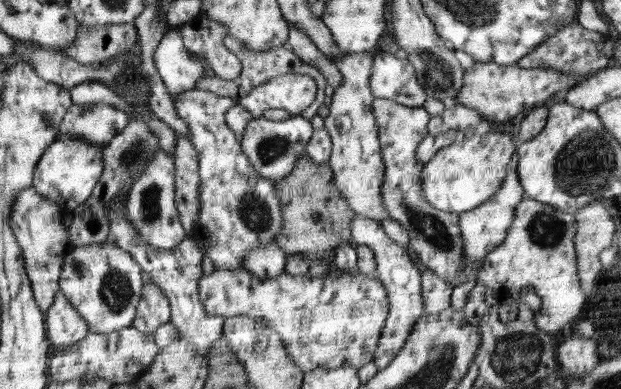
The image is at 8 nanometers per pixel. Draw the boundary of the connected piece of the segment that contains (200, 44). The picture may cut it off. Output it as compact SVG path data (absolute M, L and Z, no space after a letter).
M197 16L180 26L179 30L185 46L196 56L205 56L213 74L227 80L239 77L241 61L223 42L229 34L226 27Z

